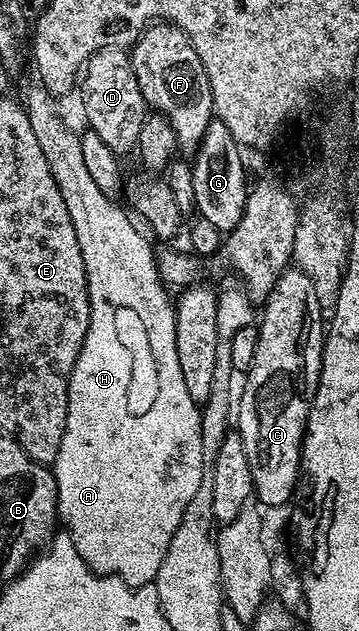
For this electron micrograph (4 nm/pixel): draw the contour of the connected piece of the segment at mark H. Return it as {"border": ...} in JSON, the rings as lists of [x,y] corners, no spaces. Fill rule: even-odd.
{"border":[[[39,88],[37,92],[38,93],[30,93],[27,95],[26,101],[24,100],[24,108],[26,110],[26,114],[28,115],[28,123],[32,123],[32,131],[36,134],[36,139],[40,143],[40,151],[44,151],[44,159],[48,159],[48,167],[52,171],[52,179],[56,179],[56,187],[60,187],[60,195],[64,195],[64,207],[68,207],[68,215],[72,219],[72,227],[76,227],[76,243],[80,243],[80,251],[84,255],[84,271],[86,272],[86,286],[88,287],[88,299],[90,300],[90,322],[88,323],[88,331],[84,335],[84,343],[80,347],[80,355],[76,355],[76,363],[72,367],[72,375],[70,376],[70,382],[68,383],[68,415],[66,416],[66,422],[64,423],[64,439],[60,439],[60,451],[56,451],[56,459],[52,462],[52,472],[54,478],[56,479],[56,487],[58,488],[58,491],[64,491],[64,487],[66,487],[66,485],[64,485],[64,481],[68,483],[68,481],[76,479],[76,475],[78,475],[78,451],[80,451],[80,455],[84,455],[84,461],[90,461],[90,459],[92,459],[92,461],[98,461],[98,457],[94,457],[94,455],[104,455],[104,457],[100,459],[100,461],[104,461],[104,469],[106,469],[106,465],[110,465],[112,455],[118,455],[118,451],[120,451],[120,495],[122,495],[124,499],[120,499],[120,505],[114,505],[114,509],[112,509],[112,511],[114,511],[118,517],[116,517],[116,525],[112,525],[108,531],[112,531],[112,535],[114,535],[114,539],[116,539],[114,547],[118,549],[118,555],[120,555],[120,557],[124,557],[127,583],[133,586],[149,585],[153,582],[154,576],[160,571],[160,563],[164,563],[164,555],[172,543],[172,535],[176,535],[176,527],[180,527],[180,519],[184,515],[184,511],[188,507],[188,503],[192,501],[192,495],[196,493],[200,483],[204,480],[204,466],[202,463],[202,409],[200,408],[199,402],[194,401],[192,399],[192,395],[188,395],[188,387],[184,384],[184,371],[180,371],[180,355],[176,355],[176,323],[174,322],[175,306],[172,304],[172,297],[169,297],[169,295],[166,294],[166,292],[168,292],[167,286],[158,275],[158,258],[156,256],[156,249],[153,249],[153,247],[150,246],[151,238],[147,236],[145,232],[142,234],[141,231],[138,230],[128,218],[126,218],[127,210],[123,208],[121,204],[118,206],[117,204],[119,202],[117,200],[104,195],[104,191],[100,191],[100,187],[96,187],[96,183],[92,180],[92,175],[87,170],[84,163],[84,154],[80,151],[80,143],[82,142],[81,136],[79,136],[77,132],[74,134],[73,131],[66,126],[65,119],[58,114],[58,105],[54,102],[57,100],[55,100],[52,94],[44,88]]]}

